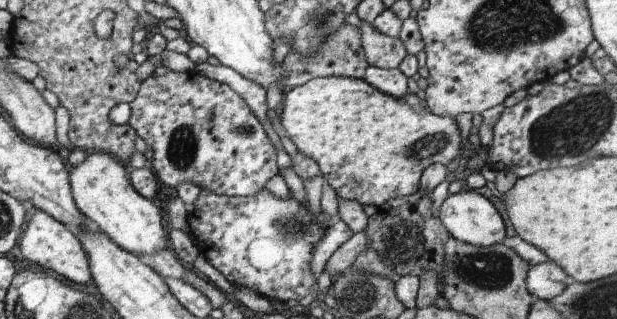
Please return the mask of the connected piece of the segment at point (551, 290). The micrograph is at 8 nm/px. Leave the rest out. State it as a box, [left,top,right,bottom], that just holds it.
[526,262,570,301]

